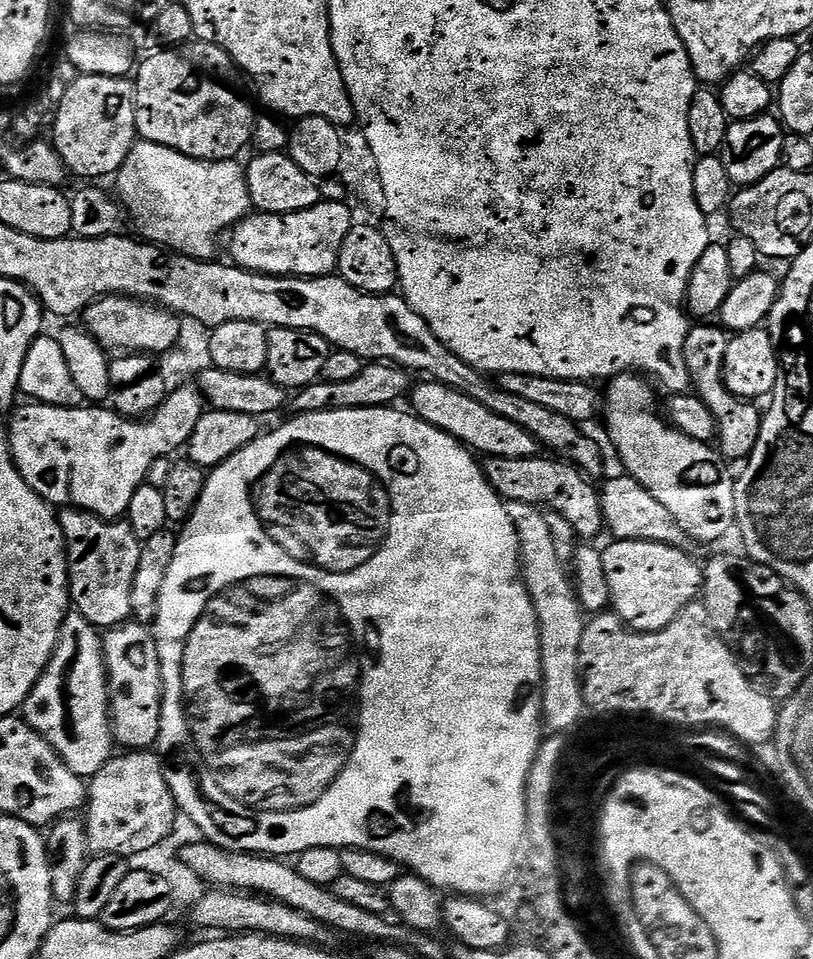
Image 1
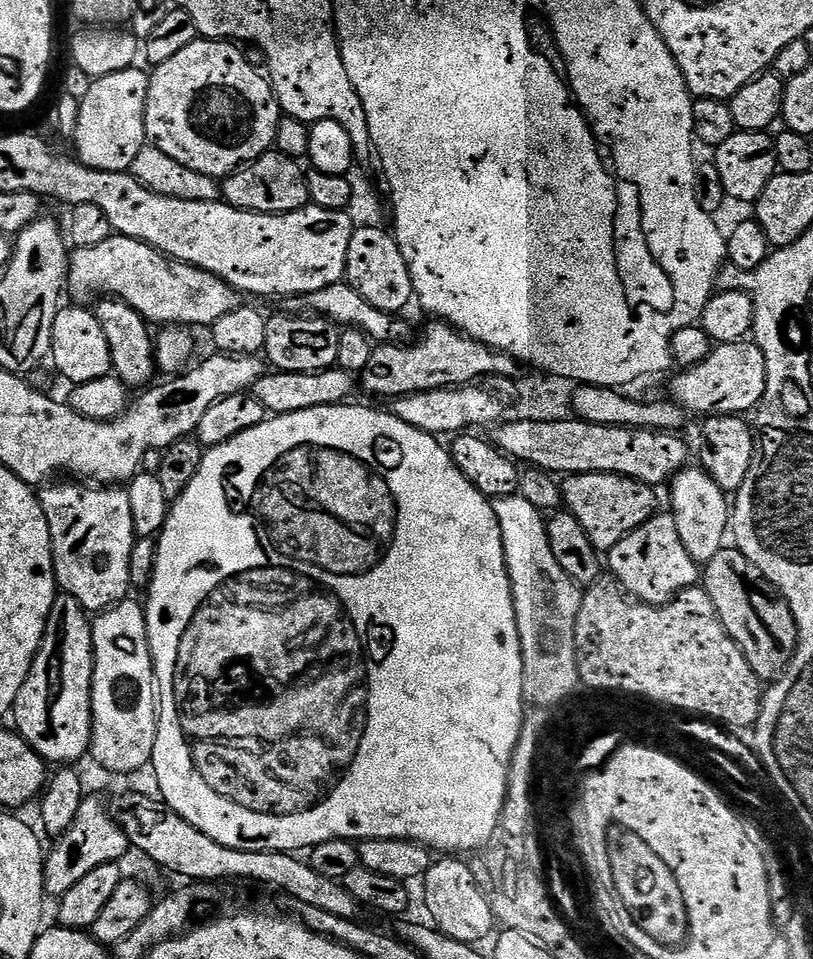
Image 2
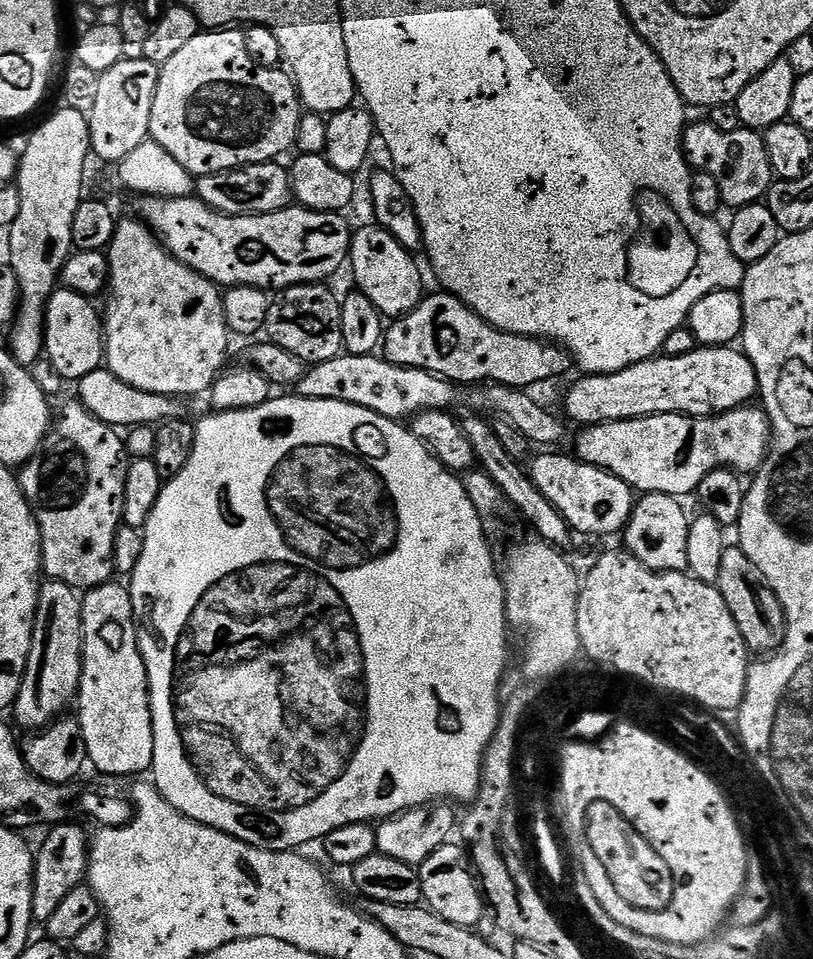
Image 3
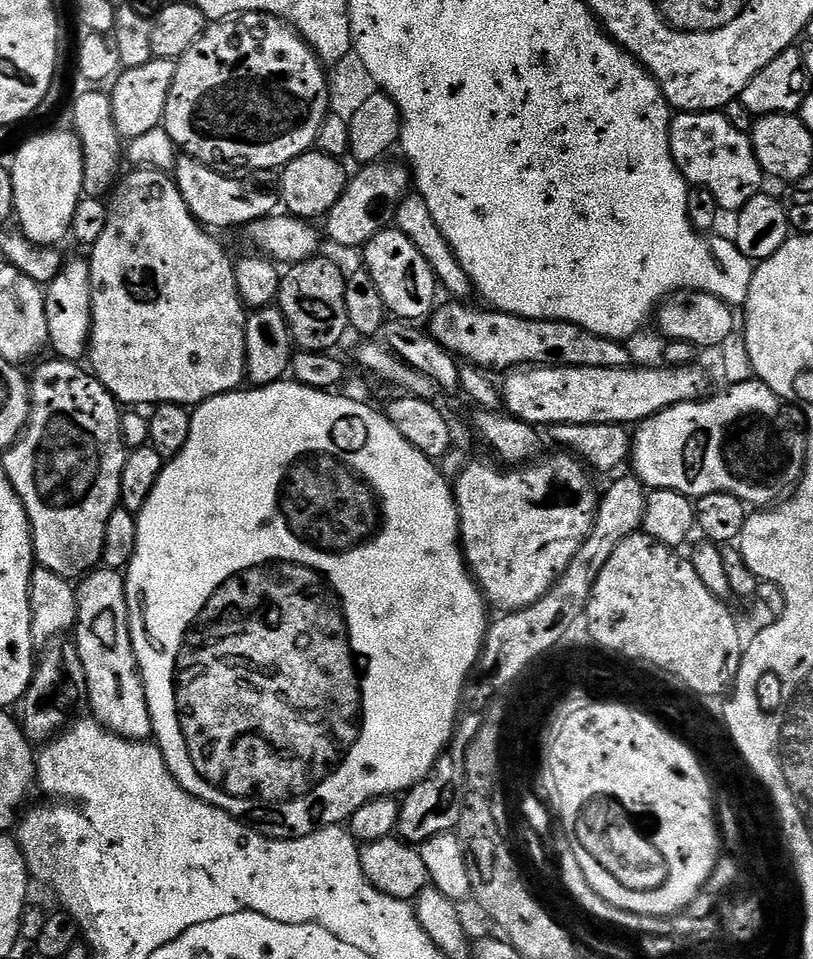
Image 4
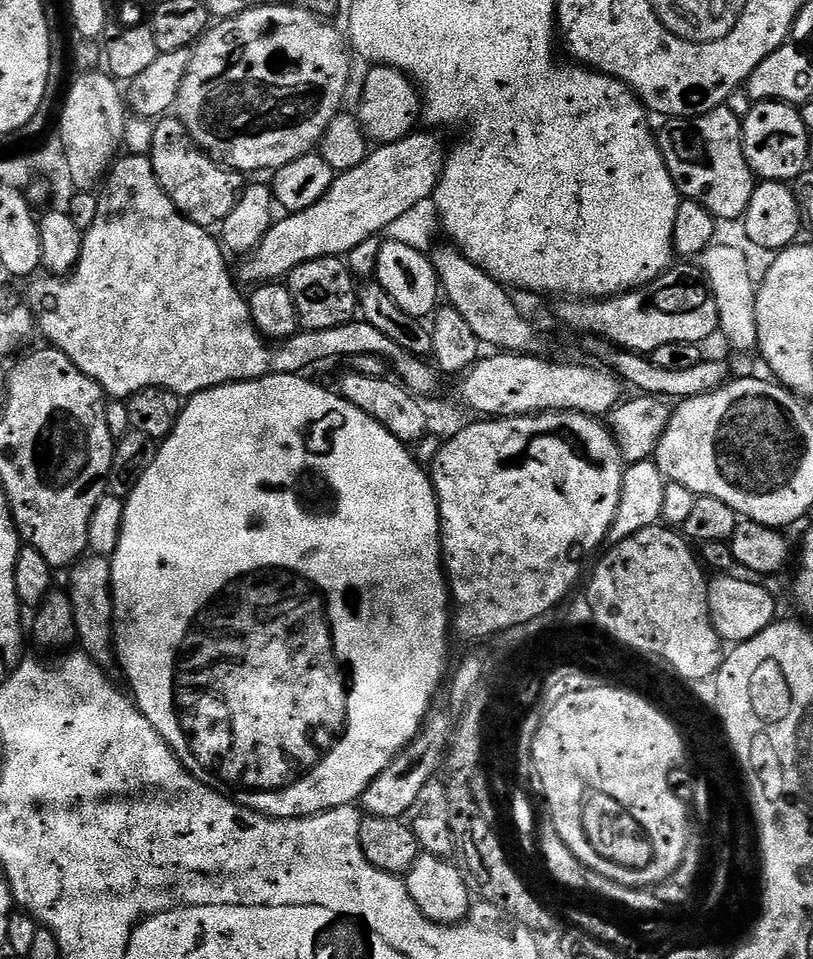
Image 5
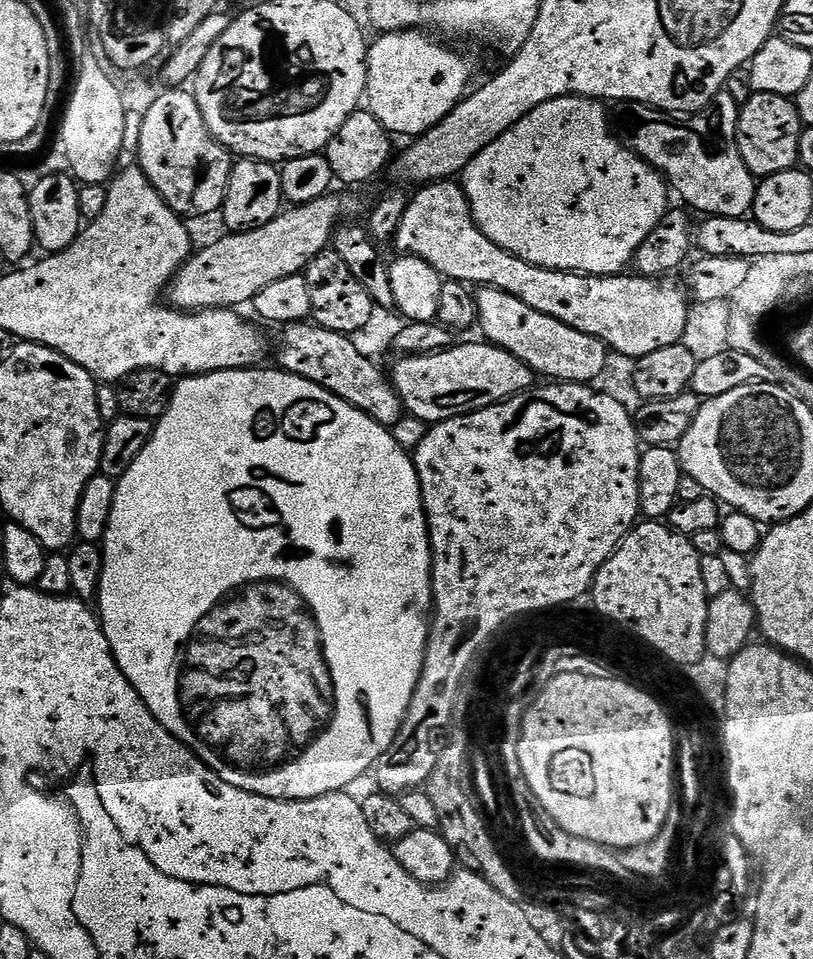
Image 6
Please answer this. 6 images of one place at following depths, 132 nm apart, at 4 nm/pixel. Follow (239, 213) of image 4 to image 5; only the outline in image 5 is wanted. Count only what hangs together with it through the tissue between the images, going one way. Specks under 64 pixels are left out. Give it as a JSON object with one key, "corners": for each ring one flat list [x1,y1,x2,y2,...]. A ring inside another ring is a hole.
{"corners":[[164,118,155,125,150,159,162,190,166,190,176,209,187,220,203,228,223,224,226,214,234,210,236,200,246,187,245,177,207,156,193,142,192,135,178,118]]}

